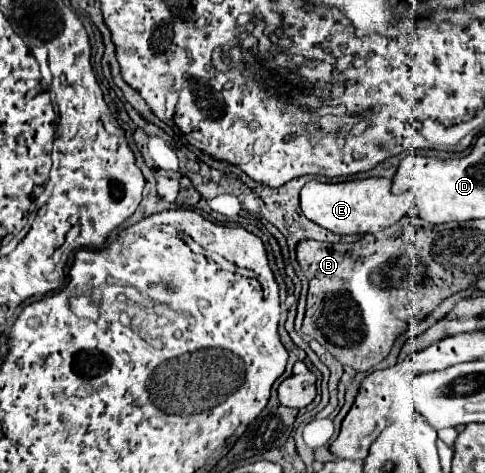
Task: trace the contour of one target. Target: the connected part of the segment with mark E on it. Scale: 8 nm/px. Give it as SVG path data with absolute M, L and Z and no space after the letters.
M367 177L367 179L353 179L343 183L309 181L301 189L301 211L305 213L305 217L339 235L377 233L397 223L413 207L415 207L415 197L411 193L395 195L391 191L391 179L385 177Z

